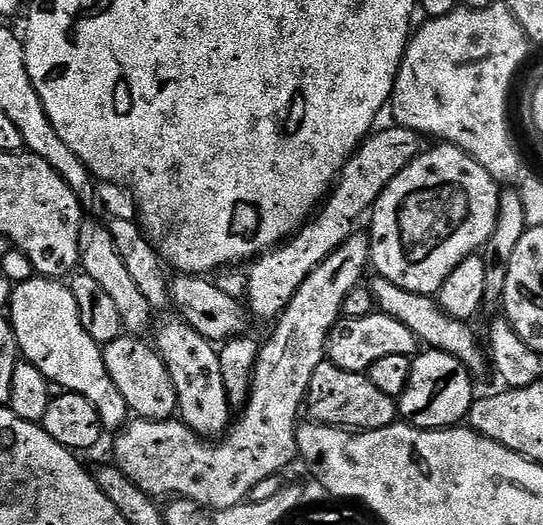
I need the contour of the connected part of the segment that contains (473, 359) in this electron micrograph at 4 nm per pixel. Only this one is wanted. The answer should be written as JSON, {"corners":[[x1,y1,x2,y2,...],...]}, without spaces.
{"corners":[[381,276,372,278,369,279,368,285,374,297,375,307,381,313,392,316,392,320,400,320,400,324,408,327,408,332,412,332,423,347,439,350,448,356,456,356,456,360,460,360,460,364,464,364,466,371,475,379,481,380,486,370,488,374,487,351,483,343,482,346,478,343,470,322,461,322,459,318,448,316,429,294,413,294]]}

